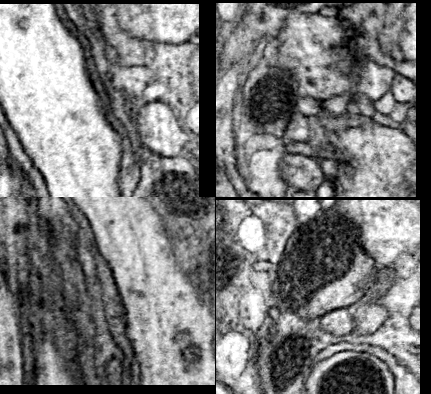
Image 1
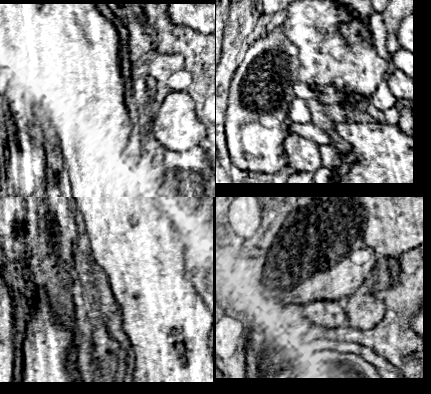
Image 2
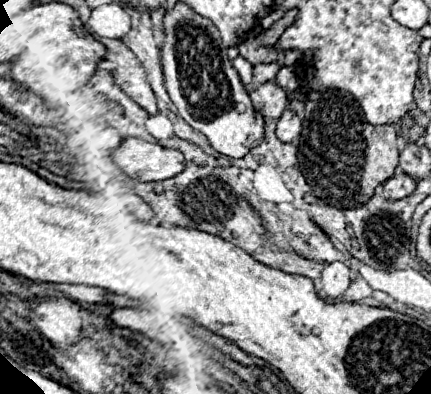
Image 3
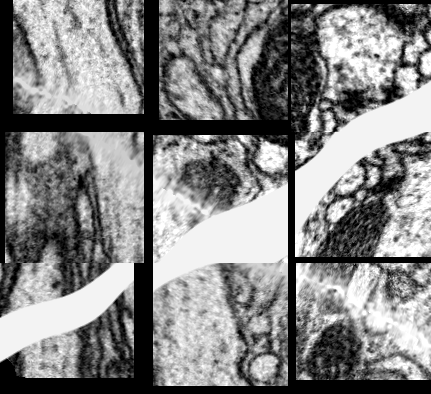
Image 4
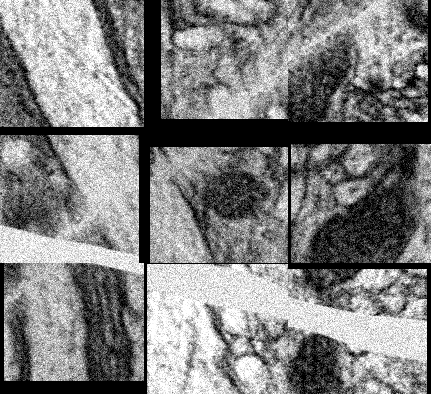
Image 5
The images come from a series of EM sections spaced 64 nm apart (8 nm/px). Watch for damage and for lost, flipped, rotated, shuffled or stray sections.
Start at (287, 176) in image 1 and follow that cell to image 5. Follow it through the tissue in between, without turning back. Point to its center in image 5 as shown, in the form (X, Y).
(362, 156)

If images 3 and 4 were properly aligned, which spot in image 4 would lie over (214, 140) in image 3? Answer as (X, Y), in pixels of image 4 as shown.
(256, 148)

